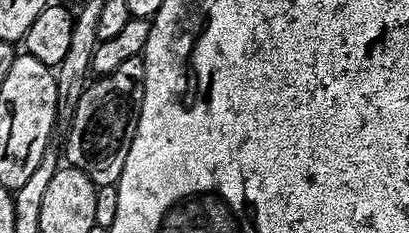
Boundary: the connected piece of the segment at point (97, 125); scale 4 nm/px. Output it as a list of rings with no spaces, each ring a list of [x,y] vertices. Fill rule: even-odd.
[[[142,58],[130,59],[113,73],[88,82],[73,113],[73,125],[65,137],[65,159],[70,166],[81,169],[96,187],[114,187],[125,169],[129,145],[135,136],[145,93],[145,65]]]

